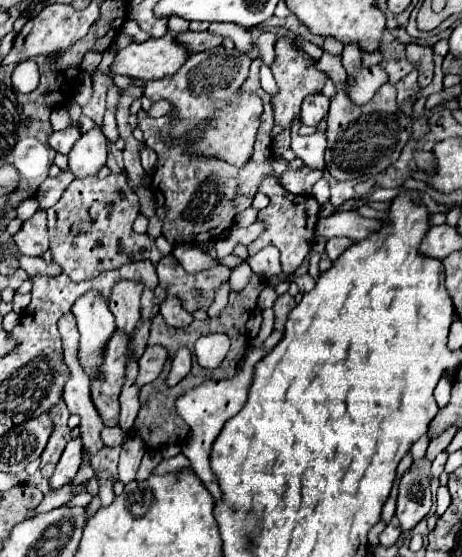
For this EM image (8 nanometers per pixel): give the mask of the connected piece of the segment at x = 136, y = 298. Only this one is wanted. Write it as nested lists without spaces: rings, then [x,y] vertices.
[[[120,280],[110,294],[110,312],[116,318],[116,328],[126,334],[132,334],[136,322],[140,320],[142,290],[144,290],[142,282]]]

